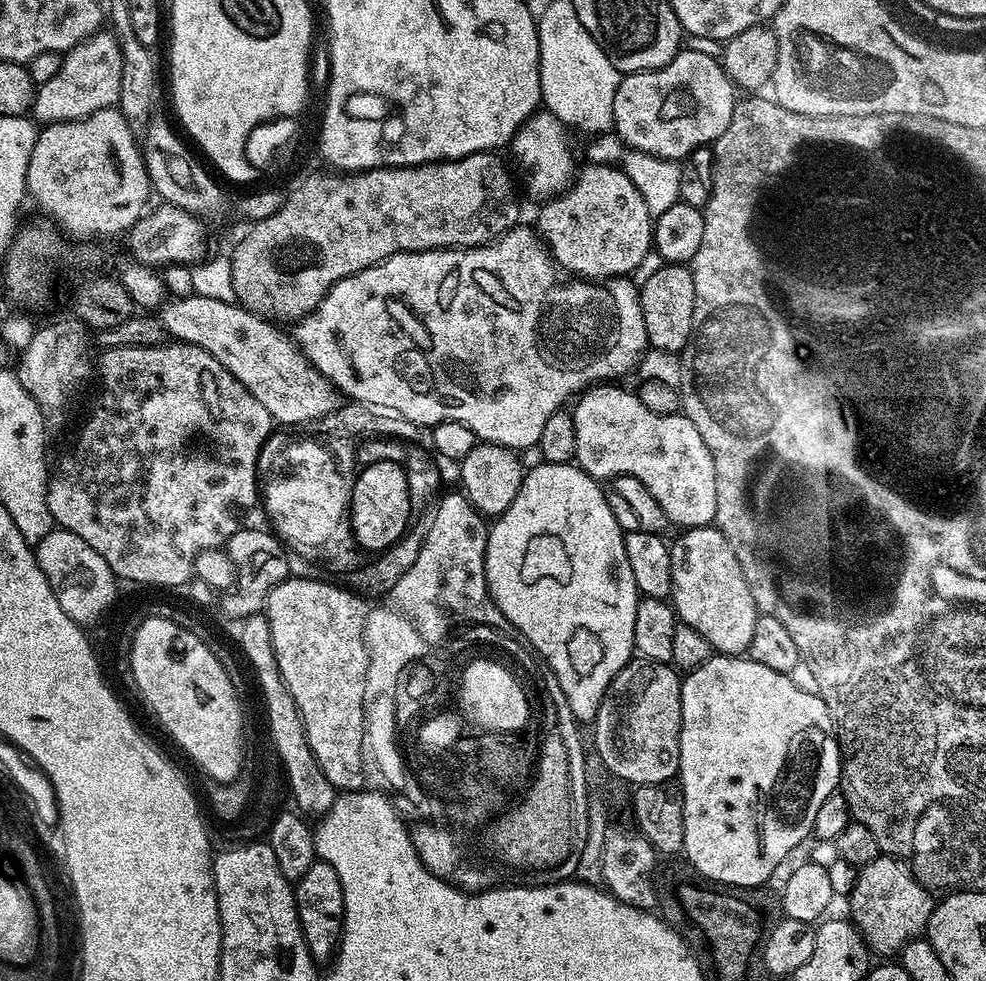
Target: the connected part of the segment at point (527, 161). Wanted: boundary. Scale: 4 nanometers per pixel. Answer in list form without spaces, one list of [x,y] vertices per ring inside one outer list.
[[[538,110],[528,117],[512,138],[510,151],[516,162],[515,171],[534,196],[549,199],[567,189],[576,174],[574,154],[568,140],[567,127],[547,110]]]

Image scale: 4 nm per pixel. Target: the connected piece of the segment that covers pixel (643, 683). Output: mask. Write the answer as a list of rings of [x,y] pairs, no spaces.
[[[633,658],[620,672],[618,688],[628,695],[632,703],[632,713],[628,716],[628,740],[632,743],[629,752],[608,752],[604,756],[604,764],[620,780],[625,780],[631,786],[642,784],[666,784],[680,770],[680,727],[682,726],[682,698],[680,685],[682,676],[671,663],[663,664],[643,658]]]

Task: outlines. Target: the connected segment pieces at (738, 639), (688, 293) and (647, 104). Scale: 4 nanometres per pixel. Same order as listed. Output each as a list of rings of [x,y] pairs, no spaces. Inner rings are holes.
[[[715,526],[689,528],[679,533],[681,536],[671,541],[672,549],[672,595],[670,603],[676,609],[679,623],[690,626],[712,648],[713,653],[725,656],[738,656],[747,653],[750,637],[754,634],[754,622],[757,618],[756,603],[750,594],[750,586],[746,586],[742,566],[738,566],[738,558],[734,550],[730,550],[730,542]]]
[[[661,263],[660,269],[651,278],[646,278],[646,282],[639,285],[639,290],[649,345],[660,352],[683,352],[694,326],[694,278],[691,267]]]
[[[708,52],[676,53],[664,68],[653,68],[650,72],[630,72],[621,79],[614,94],[614,132],[629,149],[651,152],[666,160],[683,161],[696,148],[711,145],[730,126],[734,106],[738,99],[737,89],[724,72],[723,63]]]

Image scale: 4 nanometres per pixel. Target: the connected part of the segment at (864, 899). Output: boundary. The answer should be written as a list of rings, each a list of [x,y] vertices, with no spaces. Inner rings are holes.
[[[881,854],[874,858],[874,862],[865,864],[857,871],[850,903],[850,919],[863,934],[869,949],[873,953],[881,952],[884,958],[888,958],[891,952],[899,953],[927,929],[934,907],[934,896],[917,882],[904,861]]]

